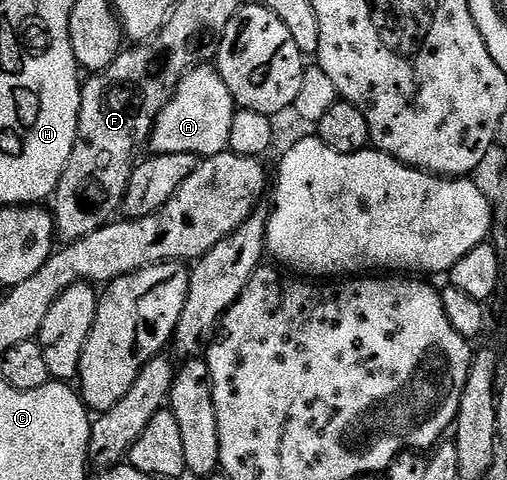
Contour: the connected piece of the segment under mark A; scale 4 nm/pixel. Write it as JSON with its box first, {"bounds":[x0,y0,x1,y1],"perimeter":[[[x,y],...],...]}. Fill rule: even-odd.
{"bounds":[149,64,236,160],"perimeter":[[[210,64],[197,66],[182,77],[168,104],[154,121],[149,149],[156,154],[188,152],[198,155],[202,160],[225,154],[232,136],[232,120],[235,113],[236,103],[232,92],[228,92],[228,84],[224,84],[217,69]]]}

